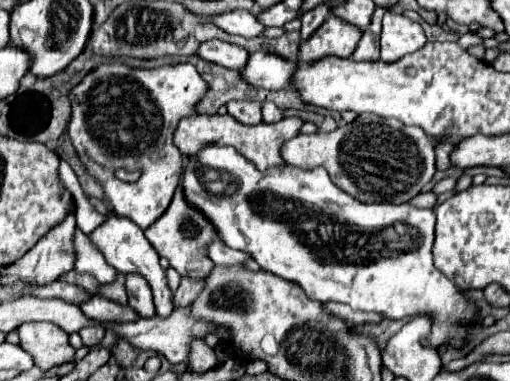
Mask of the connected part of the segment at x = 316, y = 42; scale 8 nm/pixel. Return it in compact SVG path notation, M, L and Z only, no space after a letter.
M329 16L307 40L301 40L299 46L299 62L311 64L327 56L349 58L361 38L361 30L349 26L337 16Z

